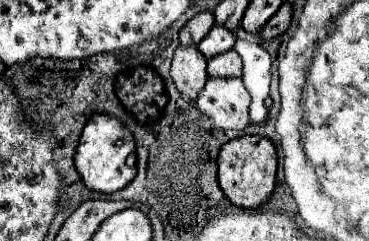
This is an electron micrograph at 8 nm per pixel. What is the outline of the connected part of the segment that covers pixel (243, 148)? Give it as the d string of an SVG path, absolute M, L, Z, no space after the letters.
M243 136L227 142L217 158L219 166L219 186L231 204L257 210L261 208L275 190L275 174L277 174L277 154L271 140L263 136Z

